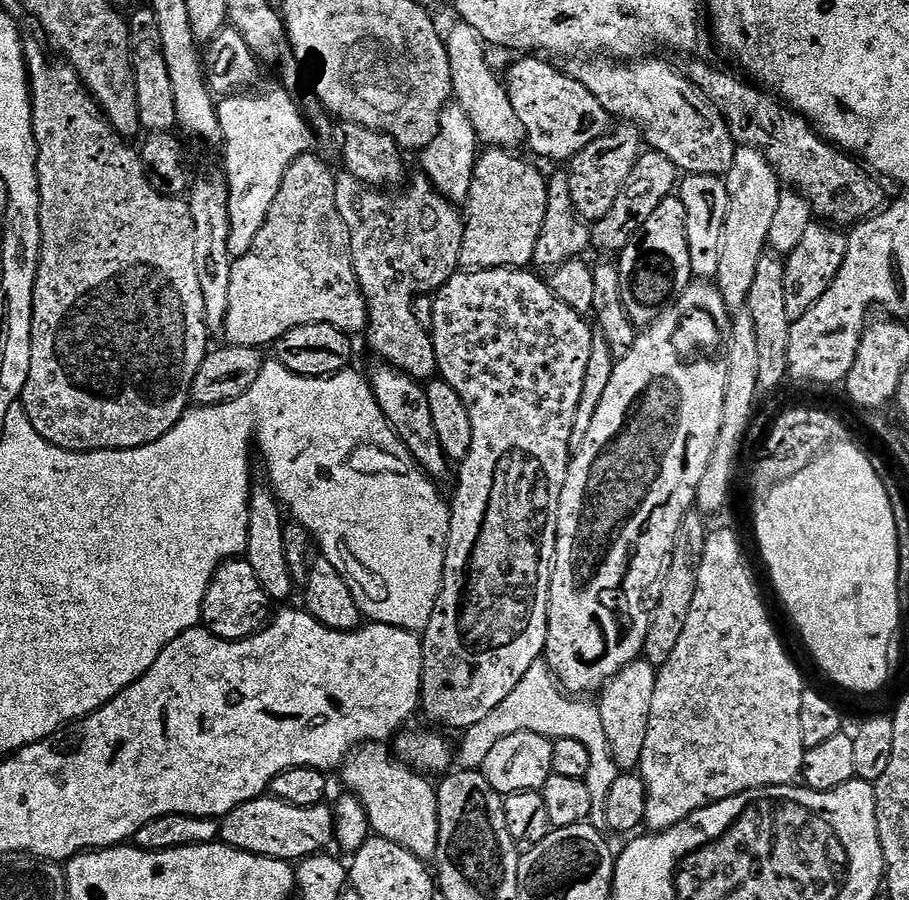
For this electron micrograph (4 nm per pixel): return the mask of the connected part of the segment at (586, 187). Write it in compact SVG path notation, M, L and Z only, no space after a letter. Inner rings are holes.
M632 122L617 124L620 124L617 128L609 127L596 135L577 156L572 157L566 168L574 206L588 222L600 220L610 210L610 206L614 206L618 194L632 179L632 171L642 151L642 133L639 127Z

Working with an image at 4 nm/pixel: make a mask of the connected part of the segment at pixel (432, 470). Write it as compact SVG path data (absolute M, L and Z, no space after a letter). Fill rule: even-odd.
M377 363L377 368L370 375L372 393L386 418L386 422L392 424L392 429L398 434L398 438L410 450L410 454L416 459L417 464L424 469L429 477L437 478L450 467L450 461L442 450L442 442L438 442L438 430L434 430L434 422L430 415L430 402L426 402L425 385L419 379L400 371L389 363Z

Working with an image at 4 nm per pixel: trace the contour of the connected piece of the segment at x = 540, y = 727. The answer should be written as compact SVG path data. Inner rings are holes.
M537 666L526 670L526 674L520 679L516 690L501 702L498 714L485 715L483 720L477 720L463 733L464 741L460 744L460 752L455 757L454 764L460 770L476 770L481 767L494 748L494 742L514 734L515 732L533 732L539 736L559 738L561 736L574 736L584 738L589 735L590 727L584 720L572 716L568 721L560 720L560 711L564 708L563 691L556 692L558 681L547 667Z

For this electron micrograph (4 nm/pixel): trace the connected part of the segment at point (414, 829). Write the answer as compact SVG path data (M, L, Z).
M364 742L343 757L345 789L359 799L375 835L408 848L418 857L431 857L438 838L436 788L423 780L415 767L407 768L384 748L387 747L380 742Z

